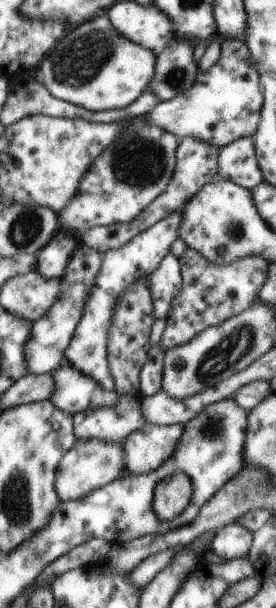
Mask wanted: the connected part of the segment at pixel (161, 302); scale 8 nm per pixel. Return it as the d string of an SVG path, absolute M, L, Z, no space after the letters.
M169 252L150 277L155 313L159 319L166 318L173 309L174 297L182 291L181 259Z

